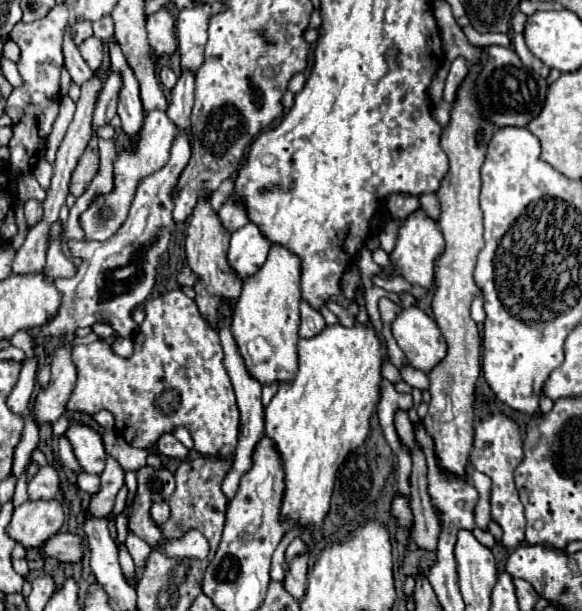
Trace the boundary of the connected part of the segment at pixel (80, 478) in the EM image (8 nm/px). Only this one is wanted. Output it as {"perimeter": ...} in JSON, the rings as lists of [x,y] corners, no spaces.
{"perimeter":[[[79,471],[79,475],[77,475],[77,485],[79,485],[79,489],[81,491],[85,491],[85,493],[97,493],[97,489],[99,489],[99,477],[97,475],[93,475],[93,473],[85,473],[85,471]]]}

